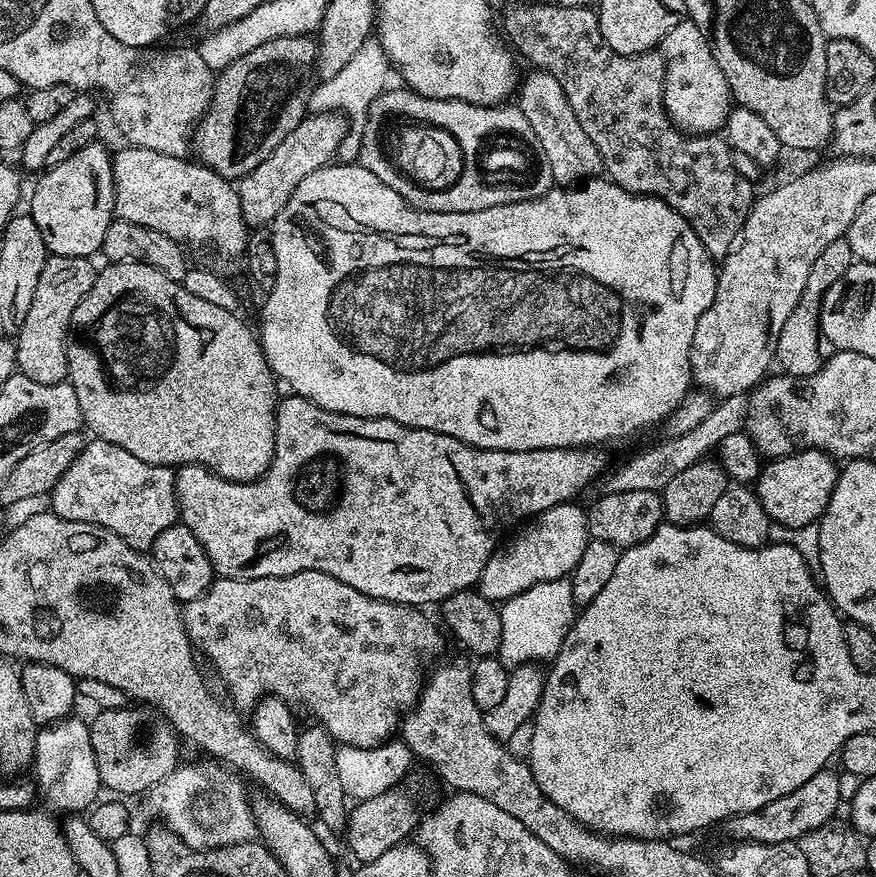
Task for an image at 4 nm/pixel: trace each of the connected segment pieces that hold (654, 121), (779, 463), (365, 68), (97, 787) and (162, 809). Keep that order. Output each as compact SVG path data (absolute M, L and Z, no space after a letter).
M549 2L549 4L520 4L517 8L510 9L504 16L504 32L512 39L513 45L511 44L511 47L517 53L520 51L532 63L532 66L554 74L554 78L558 78L558 82L570 102L570 110L574 110L575 116L578 117L578 122L582 122L582 130L586 130L586 134L590 134L590 142L594 142L594 146L598 146L603 171L607 173L613 184L624 188L628 192L634 192L637 196L654 196L657 200L661 200L662 203L670 205L692 227L694 234L698 234L702 246L708 251L709 256L713 258L721 255L720 240L729 239L728 241L731 241L740 235L740 228L744 224L744 219L748 217L749 208L754 203L752 184L732 165L734 149L723 135L689 134L682 132L673 124L671 118L668 117L668 111L664 109L664 69L666 65L663 51L639 52L636 56L618 54L602 38L599 15L591 7L571 8L570 6L558 5L555 2Z
M807 448L765 463L754 482L754 491L769 521L782 528L803 528L807 524L817 523L824 515L830 494L834 494L837 475L838 464L833 457L819 448Z
M370 38L365 42L354 58L346 62L330 79L319 81L310 91L308 96L308 109L312 112L345 112L348 117L348 132L344 142L340 144L337 159L341 163L355 163L359 159L361 150L362 130L366 120L366 112L370 102L384 93L392 91L403 85L400 73L391 64L388 56L379 41Z
M65 718L41 727L36 734L36 759L34 761L34 773L36 772L35 787L44 795L44 800L52 808L57 808L63 814L80 814L91 809L97 803L96 795L102 792L98 766L92 749L92 729L77 718Z
M196 762L181 763L165 780L158 782L147 793L148 808L154 815L160 816L159 823L175 834L183 844L197 850L249 843L257 835L257 828L250 796L244 793L243 786L239 784L241 781L231 771L227 771L224 780L192 780L192 772L196 772Z

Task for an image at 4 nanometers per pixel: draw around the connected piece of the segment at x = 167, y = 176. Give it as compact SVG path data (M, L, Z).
M124 146L117 156L115 153L111 157L110 163L115 215L119 219L150 226L150 230L166 234L181 246L193 244L196 248L204 248L209 244L224 260L245 255L250 229L244 223L240 193L233 181L191 159L135 146Z

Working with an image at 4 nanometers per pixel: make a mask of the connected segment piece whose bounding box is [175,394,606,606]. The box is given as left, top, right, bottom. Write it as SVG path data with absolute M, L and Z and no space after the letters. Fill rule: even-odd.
M288 394L276 405L276 445L274 458L259 480L238 484L234 480L224 480L209 468L200 464L185 464L175 469L176 506L179 519L198 538L202 550L212 563L212 571L217 577L230 580L249 580L263 576L289 576L299 572L321 572L354 586L362 594L375 600L389 600L392 604L439 605L455 592L471 589L477 583L486 562L501 543L500 535L515 520L519 522L535 518L540 513L557 506L567 505L587 484L595 485L605 471L603 451L595 447L587 448L539 448L533 452L503 452L493 448L475 448L458 438L450 438L434 430L408 428L393 420L382 420L374 416L347 416L344 412L328 412L304 396Z

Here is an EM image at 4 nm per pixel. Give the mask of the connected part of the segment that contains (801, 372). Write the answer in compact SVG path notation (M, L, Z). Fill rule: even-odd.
M841 238L830 244L832 248L826 246L826 250L822 250L822 254L818 254L818 258L814 258L814 266L810 266L810 278L806 282L804 293L800 295L800 301L794 306L790 318L786 318L776 339L775 359L778 364L780 360L781 366L784 367L781 369L787 375L797 378L813 376L821 366L820 304L824 301L826 290L830 290L830 286L834 286L834 282L838 282L836 276L842 278L840 272L846 274L846 270L850 270L850 266L854 262L847 239Z

